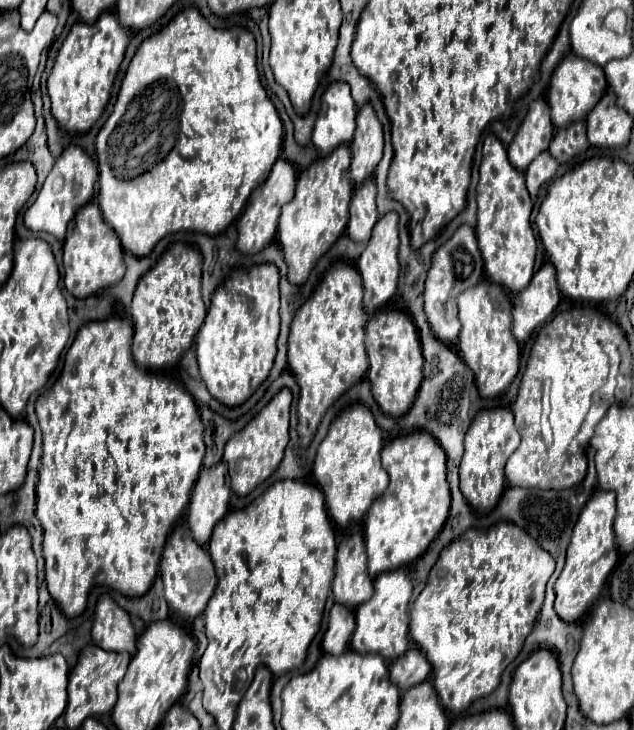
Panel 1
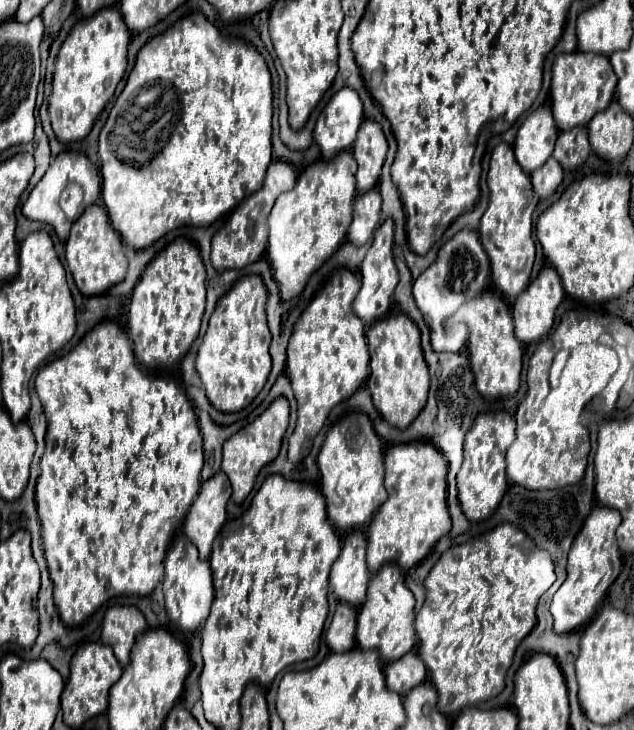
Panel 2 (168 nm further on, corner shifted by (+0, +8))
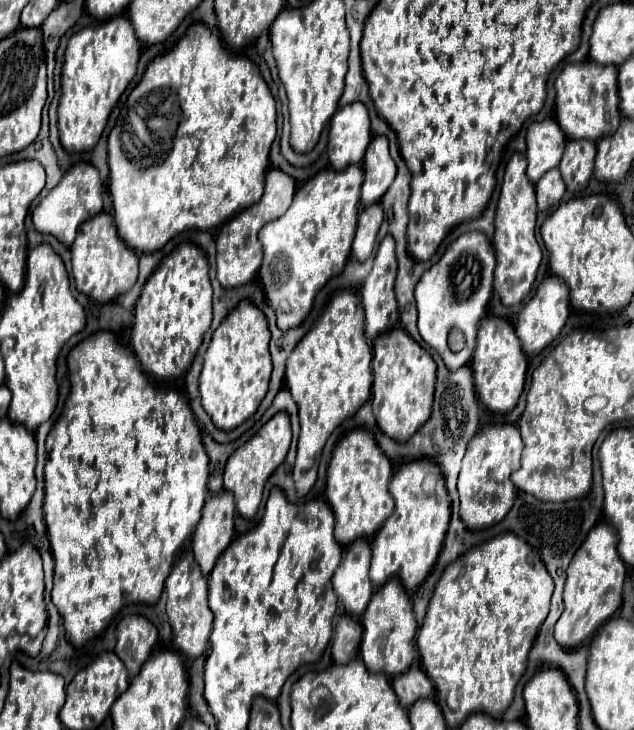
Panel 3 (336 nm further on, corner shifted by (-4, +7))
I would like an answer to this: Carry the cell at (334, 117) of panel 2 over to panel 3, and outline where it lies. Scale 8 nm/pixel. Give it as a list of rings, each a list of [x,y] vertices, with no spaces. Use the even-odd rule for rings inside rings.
[[[354,102],[340,108],[330,122],[328,156],[336,170],[362,162],[362,154],[370,144],[370,118],[364,104]]]

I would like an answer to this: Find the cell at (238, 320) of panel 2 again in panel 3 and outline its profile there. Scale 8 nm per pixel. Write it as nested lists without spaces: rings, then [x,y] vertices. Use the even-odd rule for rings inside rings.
[[[248,300],[240,302],[240,306],[224,318],[220,328],[216,328],[200,374],[202,408],[208,412],[216,428],[234,430],[258,410],[268,392],[272,372],[268,342],[270,330],[266,316]]]

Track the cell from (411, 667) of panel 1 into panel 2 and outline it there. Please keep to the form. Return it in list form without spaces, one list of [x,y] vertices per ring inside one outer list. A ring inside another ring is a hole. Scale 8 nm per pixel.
[[[416,651],[406,653],[398,661],[386,663],[384,673],[388,687],[394,689],[398,695],[406,695],[412,687],[426,681],[426,665],[416,655]]]

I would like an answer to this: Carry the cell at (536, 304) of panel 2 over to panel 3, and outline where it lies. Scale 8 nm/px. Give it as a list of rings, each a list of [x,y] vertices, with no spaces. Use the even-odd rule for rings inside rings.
[[[548,276],[536,290],[536,294],[532,296],[532,300],[520,310],[514,328],[516,334],[520,338],[522,350],[526,354],[540,354],[548,344],[552,344],[560,330],[564,328],[566,320],[568,320],[568,308],[570,308],[570,298],[568,298],[568,286],[556,278],[556,276]]]

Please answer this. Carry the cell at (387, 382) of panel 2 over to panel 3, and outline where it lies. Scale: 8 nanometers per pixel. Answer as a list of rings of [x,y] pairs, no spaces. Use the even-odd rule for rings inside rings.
[[[396,328],[374,340],[372,374],[372,408],[378,428],[396,442],[410,440],[418,426],[430,418],[436,384],[436,364],[432,356],[420,348],[420,344],[414,342],[402,328]]]

